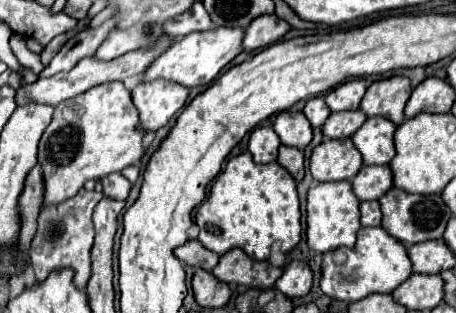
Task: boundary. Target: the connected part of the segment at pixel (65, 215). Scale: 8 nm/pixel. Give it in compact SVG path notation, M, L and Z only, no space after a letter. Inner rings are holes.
M80 188L76 196L60 202L60 204L44 204L38 216L38 230L30 242L30 266L34 268L36 280L42 282L52 270L72 268L74 270L74 286L78 290L86 288L86 280L90 278L90 248L94 242L94 226L92 226L92 210L102 198L100 192L88 192Z

